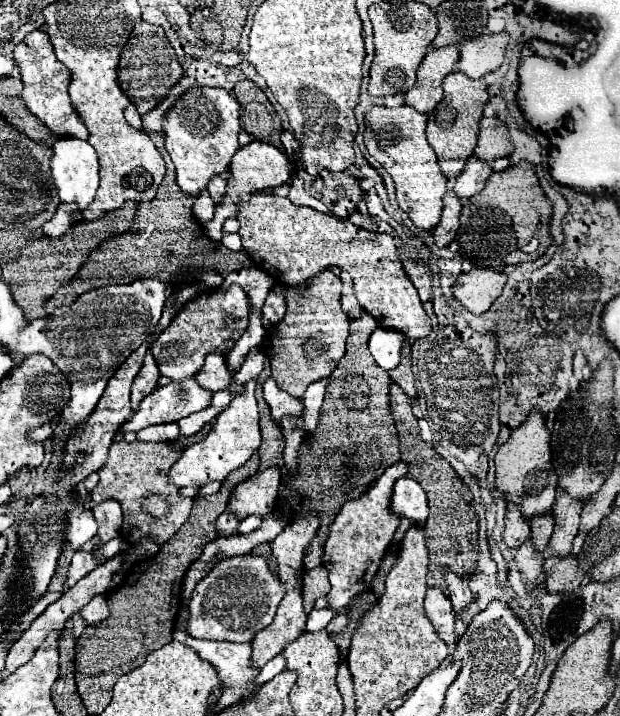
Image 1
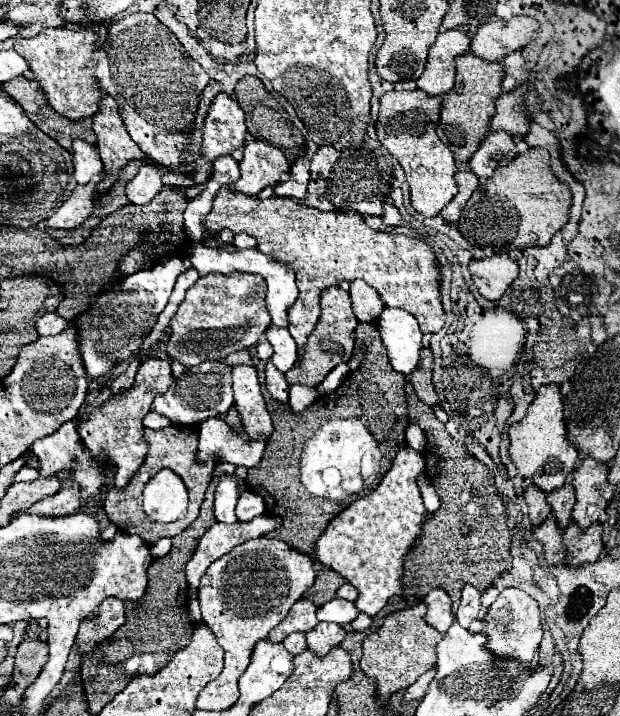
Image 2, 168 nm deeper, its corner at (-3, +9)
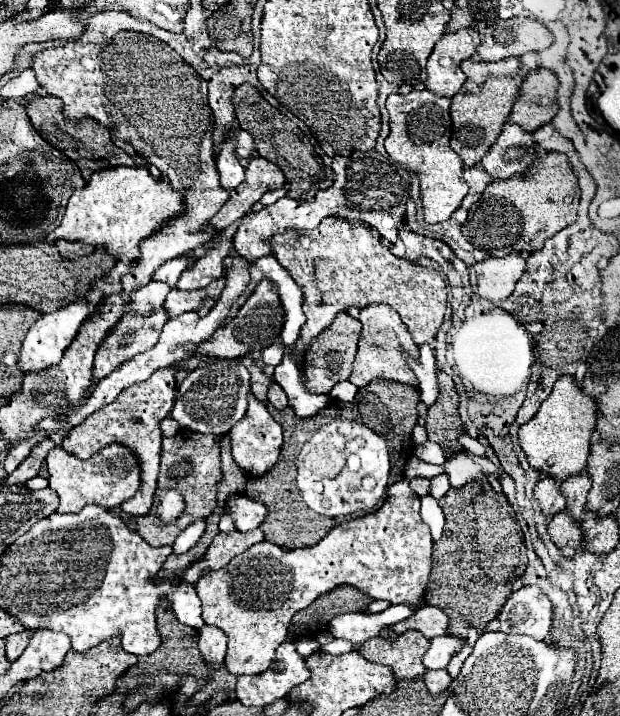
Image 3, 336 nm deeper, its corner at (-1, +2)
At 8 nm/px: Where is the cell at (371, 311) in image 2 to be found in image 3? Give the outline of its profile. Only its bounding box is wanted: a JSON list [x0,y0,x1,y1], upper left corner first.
[350,305,418,387]

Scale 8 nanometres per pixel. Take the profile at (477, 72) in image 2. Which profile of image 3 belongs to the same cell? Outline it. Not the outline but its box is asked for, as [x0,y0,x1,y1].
[450,57,525,167]

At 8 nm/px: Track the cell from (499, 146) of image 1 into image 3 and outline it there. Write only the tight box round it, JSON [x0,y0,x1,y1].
[508,67,558,131]

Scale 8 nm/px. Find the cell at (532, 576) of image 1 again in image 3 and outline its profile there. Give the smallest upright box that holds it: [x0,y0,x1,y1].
[548,509,584,557]

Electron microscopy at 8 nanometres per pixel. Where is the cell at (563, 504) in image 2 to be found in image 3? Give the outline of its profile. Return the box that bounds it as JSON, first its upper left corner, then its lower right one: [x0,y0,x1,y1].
[562,471,590,519]

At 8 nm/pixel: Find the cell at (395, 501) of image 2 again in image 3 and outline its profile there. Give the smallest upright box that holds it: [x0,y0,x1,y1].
[194,479,432,675]

